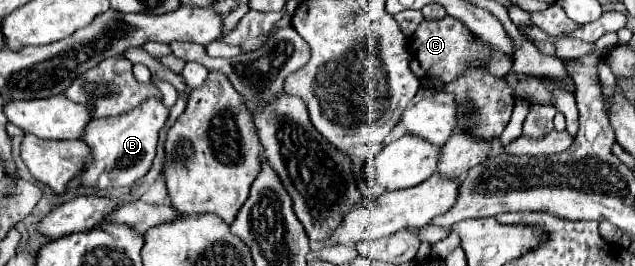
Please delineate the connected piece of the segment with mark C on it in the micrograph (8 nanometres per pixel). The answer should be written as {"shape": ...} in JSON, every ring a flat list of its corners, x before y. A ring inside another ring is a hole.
{"shape":[[445,17,441,21,421,21,417,31,411,37,411,43,415,47,415,59,419,61,421,69,425,71,427,77,439,79,441,83,449,83,451,79,459,77,463,69,467,67,467,61,471,59,481,59,485,61,485,67,493,75,507,75,511,69,511,59,499,51,495,51,489,43,481,41,477,35,473,35,459,19]]}

